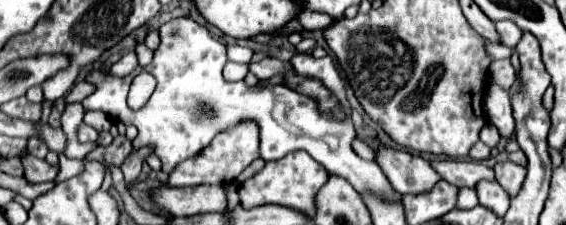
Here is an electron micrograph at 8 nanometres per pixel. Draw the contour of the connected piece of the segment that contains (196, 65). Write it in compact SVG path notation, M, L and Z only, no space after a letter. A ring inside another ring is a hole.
M179 17L171 19L159 27L161 43L155 49L153 63L147 65L147 73L157 79L157 87L151 99L139 111L131 111L127 107L127 91L135 77L135 73L127 77L113 77L103 71L89 73L87 81L95 83L97 89L93 95L83 99L83 107L87 111L99 109L109 113L113 119L135 125L139 135L135 139L135 149L145 145L153 145L155 155L163 161L163 171L169 173L173 165L195 157L209 141L229 125L235 125L241 119L253 119L261 129L261 159L281 159L291 151L307 151L317 163L321 163L331 175L343 177L347 183L355 187L357 193L371 193L391 203L401 203L401 193L397 193L383 169L377 163L361 159L353 149L351 141L355 139L355 127L351 123L351 107L347 101L345 83L337 69L334 59L327 55L315 59L309 53L295 53L291 57L291 65L297 73L318 80L330 80L333 97L337 99L345 119L337 119L331 111L323 111L315 97L295 95L295 91L287 91L287 87L247 87L245 83L227 83L221 75L223 65L227 63L227 49L223 43L213 39L205 27L199 23ZM173 31L193 31L193 37L175 35Z

